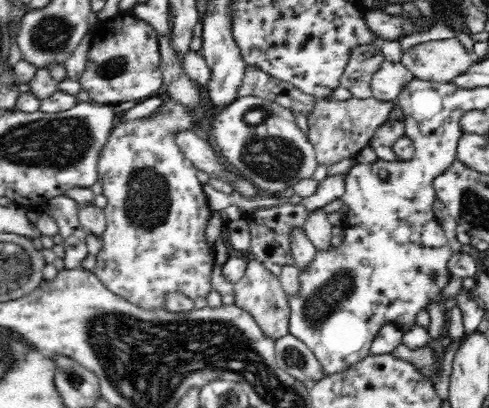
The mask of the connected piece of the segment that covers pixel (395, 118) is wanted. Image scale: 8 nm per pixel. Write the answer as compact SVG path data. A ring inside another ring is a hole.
M396 105L392 112L390 113L389 119L382 124L382 126L379 126L376 130L373 136L371 137L371 146L373 146L373 149L375 150L375 153L377 154L377 158L381 161L388 161L388 162L400 162L404 161L401 160L401 158L392 150L392 147L394 146L394 143L399 139L402 138L405 135L405 123L402 122L404 118L403 110L401 109L400 105Z

